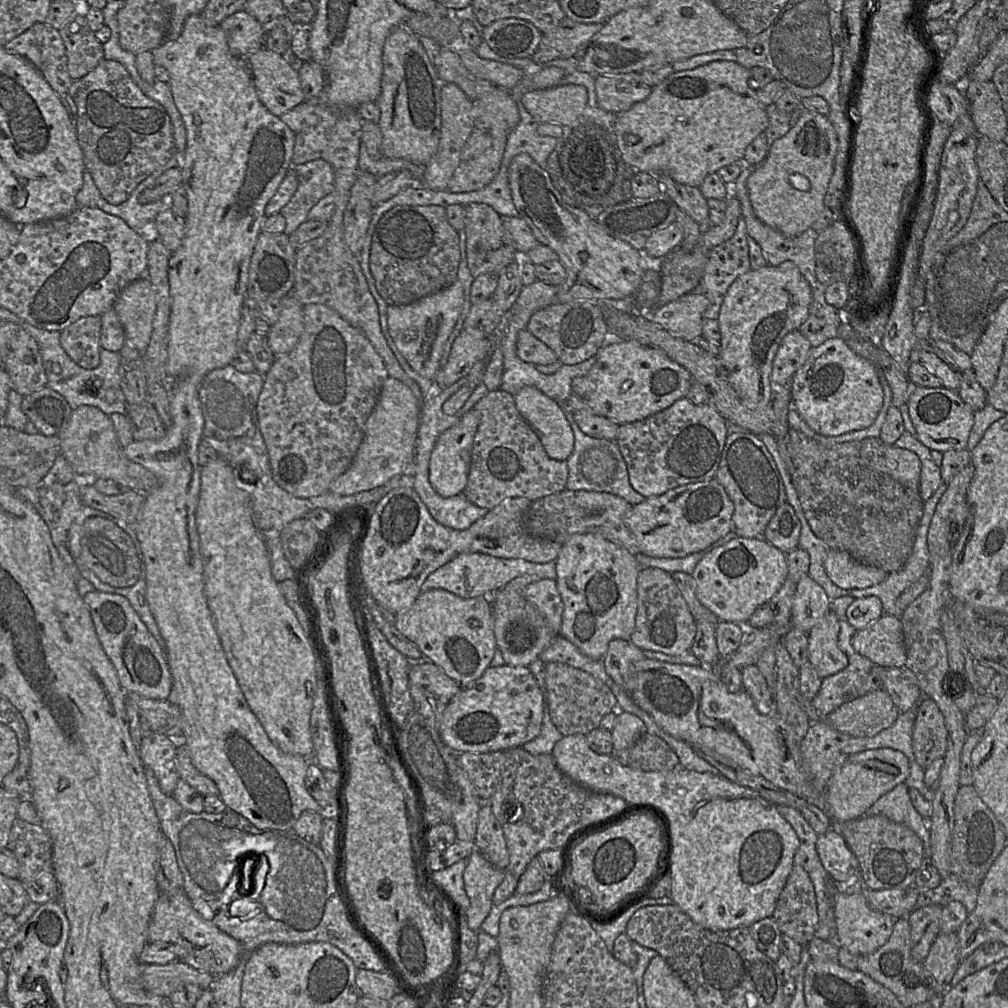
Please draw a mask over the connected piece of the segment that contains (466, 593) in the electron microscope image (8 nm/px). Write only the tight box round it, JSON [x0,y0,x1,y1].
[421,553,556,603]

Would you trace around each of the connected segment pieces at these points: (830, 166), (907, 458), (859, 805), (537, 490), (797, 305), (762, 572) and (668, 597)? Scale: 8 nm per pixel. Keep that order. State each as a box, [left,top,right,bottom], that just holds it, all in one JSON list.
[[747,106,838,237],[885,445,921,490],[823,748,909,823],[463,389,566,510],[717,261,811,409],[691,537,787,624],[629,568,696,656]]

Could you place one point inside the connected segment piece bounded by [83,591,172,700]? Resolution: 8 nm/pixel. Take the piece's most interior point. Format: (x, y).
(141, 663)

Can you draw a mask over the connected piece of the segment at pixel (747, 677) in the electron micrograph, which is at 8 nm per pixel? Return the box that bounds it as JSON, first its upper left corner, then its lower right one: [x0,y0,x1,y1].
[741,665,775,715]

